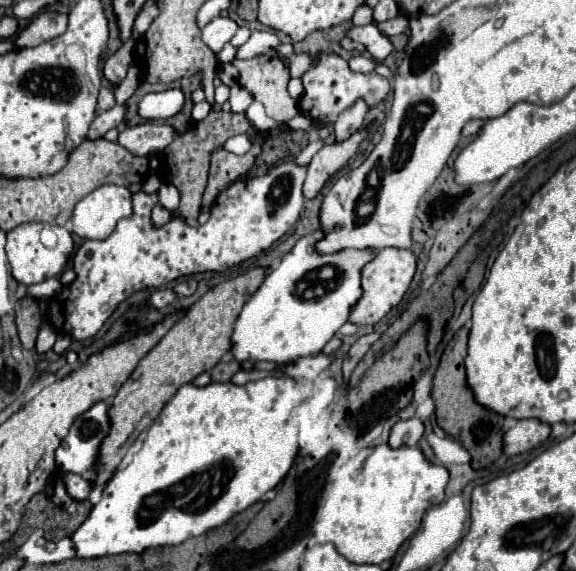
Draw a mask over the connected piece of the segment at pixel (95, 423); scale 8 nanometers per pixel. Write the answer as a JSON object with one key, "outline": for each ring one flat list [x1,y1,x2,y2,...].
{"outline":[[99,401,73,421,69,433,55,451,57,467,77,475,95,475,99,443,107,431,107,403]]}

